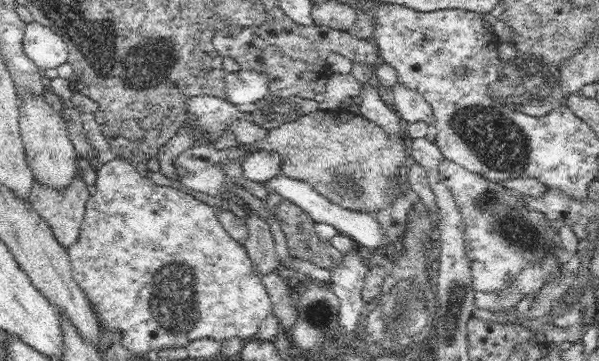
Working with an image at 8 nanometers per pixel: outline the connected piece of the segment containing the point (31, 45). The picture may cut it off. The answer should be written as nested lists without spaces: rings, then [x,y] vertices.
[[[40,23],[26,25],[22,45],[25,55],[42,71],[55,69],[68,62],[66,42]]]

